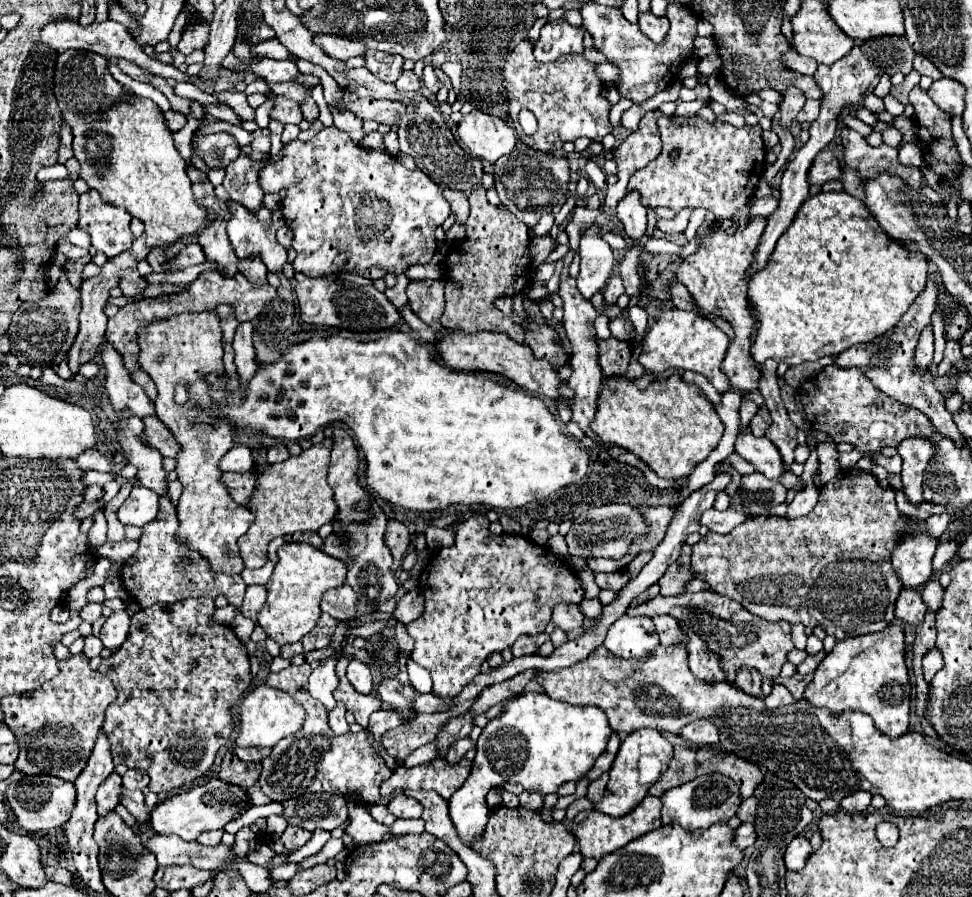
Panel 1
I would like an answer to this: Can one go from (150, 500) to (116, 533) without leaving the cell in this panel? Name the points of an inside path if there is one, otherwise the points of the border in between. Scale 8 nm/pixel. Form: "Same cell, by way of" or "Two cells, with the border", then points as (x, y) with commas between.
Two cells, with the border (125, 526), (118, 520), (116, 510), (128, 499), (134, 483)

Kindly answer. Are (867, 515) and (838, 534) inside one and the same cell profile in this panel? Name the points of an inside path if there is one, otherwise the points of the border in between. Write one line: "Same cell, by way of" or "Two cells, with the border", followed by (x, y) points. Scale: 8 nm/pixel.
Same cell, by way of (857, 524)

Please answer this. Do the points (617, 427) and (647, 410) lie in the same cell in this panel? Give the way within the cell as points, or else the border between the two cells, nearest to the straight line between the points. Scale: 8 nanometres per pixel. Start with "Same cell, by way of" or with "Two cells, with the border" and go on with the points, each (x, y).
Same cell, by way of (629, 415)

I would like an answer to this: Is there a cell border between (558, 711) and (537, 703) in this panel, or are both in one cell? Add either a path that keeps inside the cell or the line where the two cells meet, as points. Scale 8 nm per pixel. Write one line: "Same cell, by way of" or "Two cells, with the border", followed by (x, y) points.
Same cell, by way of (546, 713)

